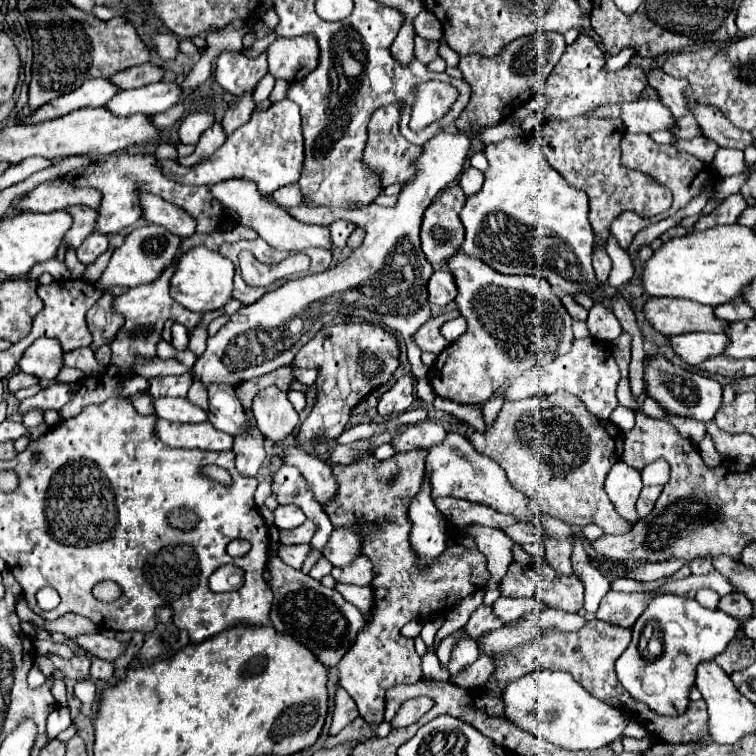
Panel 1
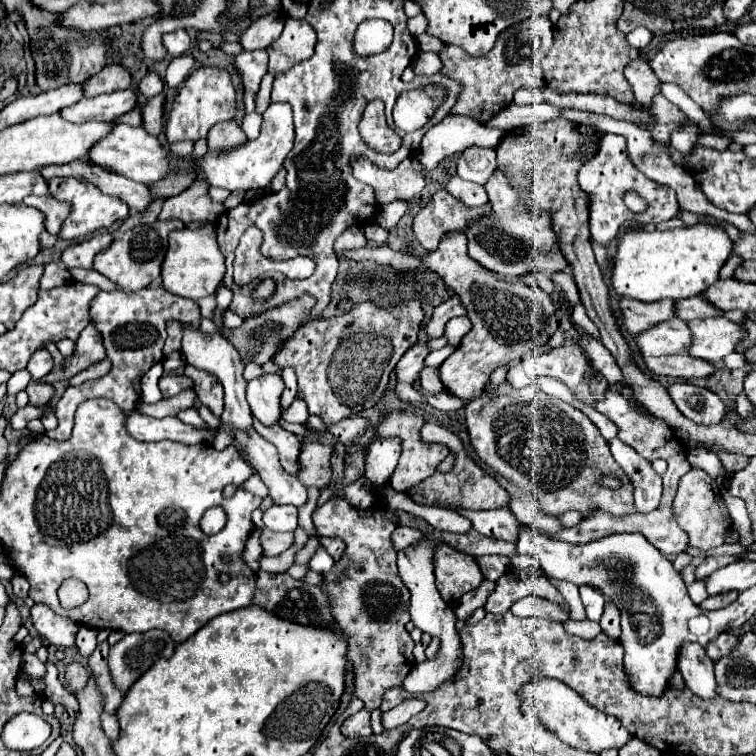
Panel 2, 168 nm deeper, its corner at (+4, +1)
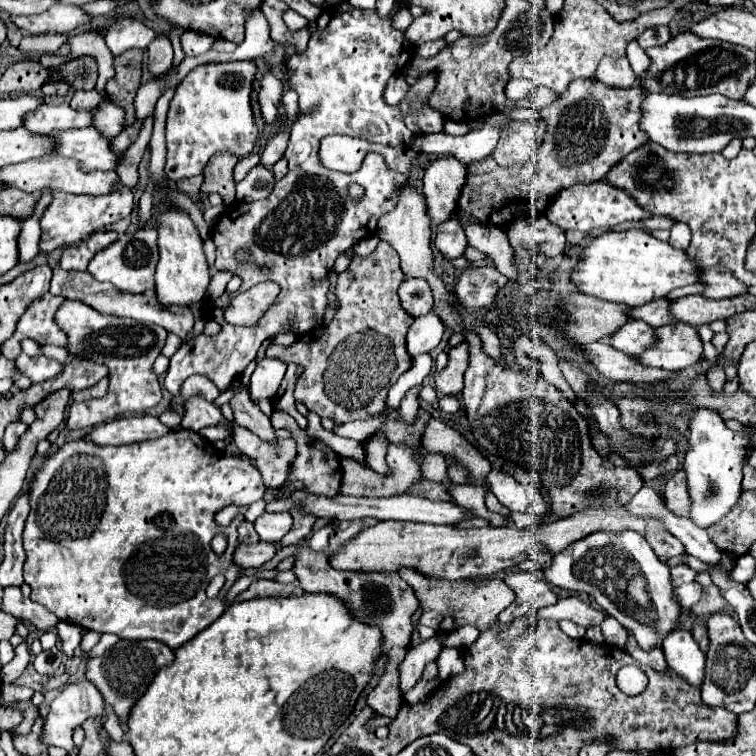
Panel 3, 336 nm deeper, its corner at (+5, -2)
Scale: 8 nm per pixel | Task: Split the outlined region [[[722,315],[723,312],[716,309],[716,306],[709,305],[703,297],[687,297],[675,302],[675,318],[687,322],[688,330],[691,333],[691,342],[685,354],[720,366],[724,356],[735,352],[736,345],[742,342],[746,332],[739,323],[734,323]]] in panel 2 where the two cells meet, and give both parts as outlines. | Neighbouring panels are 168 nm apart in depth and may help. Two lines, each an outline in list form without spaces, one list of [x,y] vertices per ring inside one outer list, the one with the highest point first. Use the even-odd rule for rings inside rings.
[[[687,297],[675,302],[675,318],[688,322],[696,318],[712,318],[722,316],[723,312],[716,309],[716,306],[709,305],[703,297]]]
[[[723,316],[696,318],[687,324],[691,342],[685,354],[717,366],[722,365],[724,356],[735,352],[736,345],[746,336],[739,323],[734,323]]]

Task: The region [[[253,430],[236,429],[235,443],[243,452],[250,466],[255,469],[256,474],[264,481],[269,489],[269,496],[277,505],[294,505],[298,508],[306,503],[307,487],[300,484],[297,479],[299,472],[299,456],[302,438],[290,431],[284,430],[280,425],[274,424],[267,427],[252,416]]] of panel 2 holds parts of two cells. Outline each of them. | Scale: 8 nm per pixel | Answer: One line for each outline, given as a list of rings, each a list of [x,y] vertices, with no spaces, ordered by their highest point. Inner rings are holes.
[[[252,416],[252,427],[264,439],[276,446],[279,454],[279,461],[285,472],[297,476],[299,472],[299,456],[302,438],[290,431],[284,430],[280,425],[274,424],[267,427]]]
[[[236,429],[234,432],[236,445],[267,485],[274,504],[294,505],[296,508],[303,506],[308,499],[307,487],[300,484],[297,476],[285,472],[276,446],[257,431]]]

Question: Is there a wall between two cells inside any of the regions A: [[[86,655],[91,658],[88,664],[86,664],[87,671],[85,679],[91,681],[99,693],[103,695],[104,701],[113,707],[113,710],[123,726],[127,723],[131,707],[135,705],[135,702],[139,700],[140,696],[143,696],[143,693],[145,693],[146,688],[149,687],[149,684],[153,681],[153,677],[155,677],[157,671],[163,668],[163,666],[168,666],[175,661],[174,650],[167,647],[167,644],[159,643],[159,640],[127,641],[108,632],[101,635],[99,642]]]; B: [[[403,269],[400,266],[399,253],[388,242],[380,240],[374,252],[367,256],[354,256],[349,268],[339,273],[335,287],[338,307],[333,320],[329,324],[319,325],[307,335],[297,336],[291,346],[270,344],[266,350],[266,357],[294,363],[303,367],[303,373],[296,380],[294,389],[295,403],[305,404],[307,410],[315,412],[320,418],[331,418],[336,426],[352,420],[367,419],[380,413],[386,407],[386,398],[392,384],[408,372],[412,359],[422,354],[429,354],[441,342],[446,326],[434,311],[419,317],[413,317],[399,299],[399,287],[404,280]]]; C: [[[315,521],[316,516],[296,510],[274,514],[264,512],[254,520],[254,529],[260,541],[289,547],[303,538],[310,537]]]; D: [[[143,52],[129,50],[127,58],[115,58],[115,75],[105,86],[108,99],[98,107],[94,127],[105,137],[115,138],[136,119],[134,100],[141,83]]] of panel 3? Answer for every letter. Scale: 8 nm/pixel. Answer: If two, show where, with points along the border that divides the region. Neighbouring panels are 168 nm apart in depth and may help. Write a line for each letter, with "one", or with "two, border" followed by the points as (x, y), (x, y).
A: two, border (120, 639), (101, 655), (91, 658)
B: two, border (415, 317), (408, 327), (405, 336), (406, 351), (412, 358)
C: two, border (290, 512), (292, 517), (291, 527), (279, 543)
D: two, border (108, 99), (124, 109), (124, 119), (127, 125)

